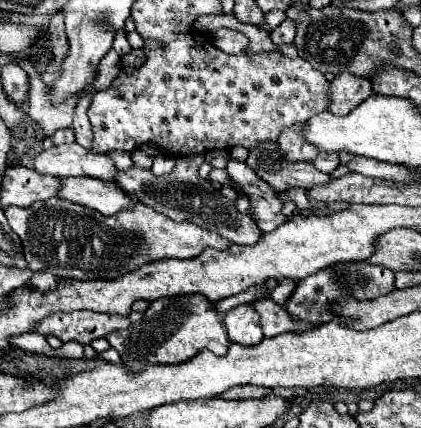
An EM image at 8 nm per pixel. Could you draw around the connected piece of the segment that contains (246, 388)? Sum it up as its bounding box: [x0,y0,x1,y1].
[222,385,272,399]

